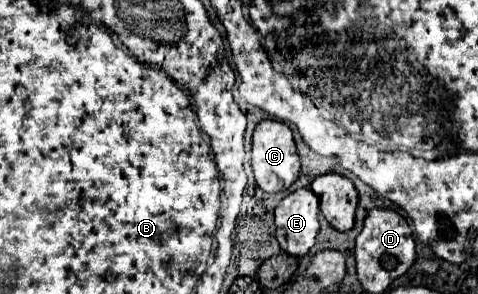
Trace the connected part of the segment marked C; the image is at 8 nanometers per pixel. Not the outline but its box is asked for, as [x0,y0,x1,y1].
[252,121,300,193]

